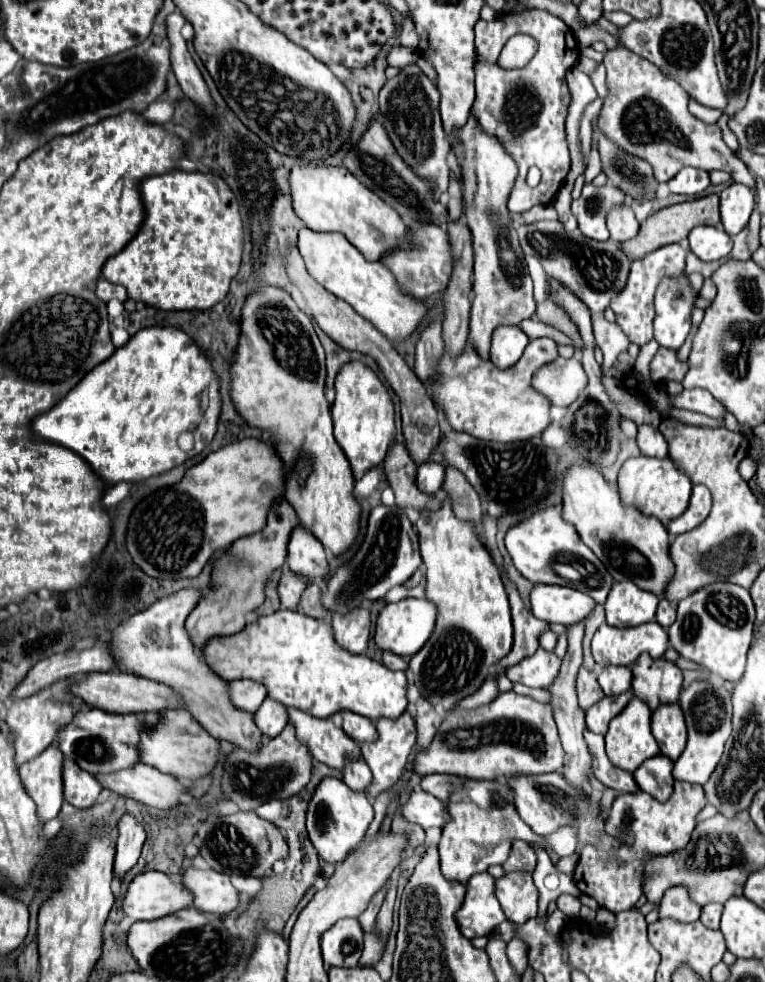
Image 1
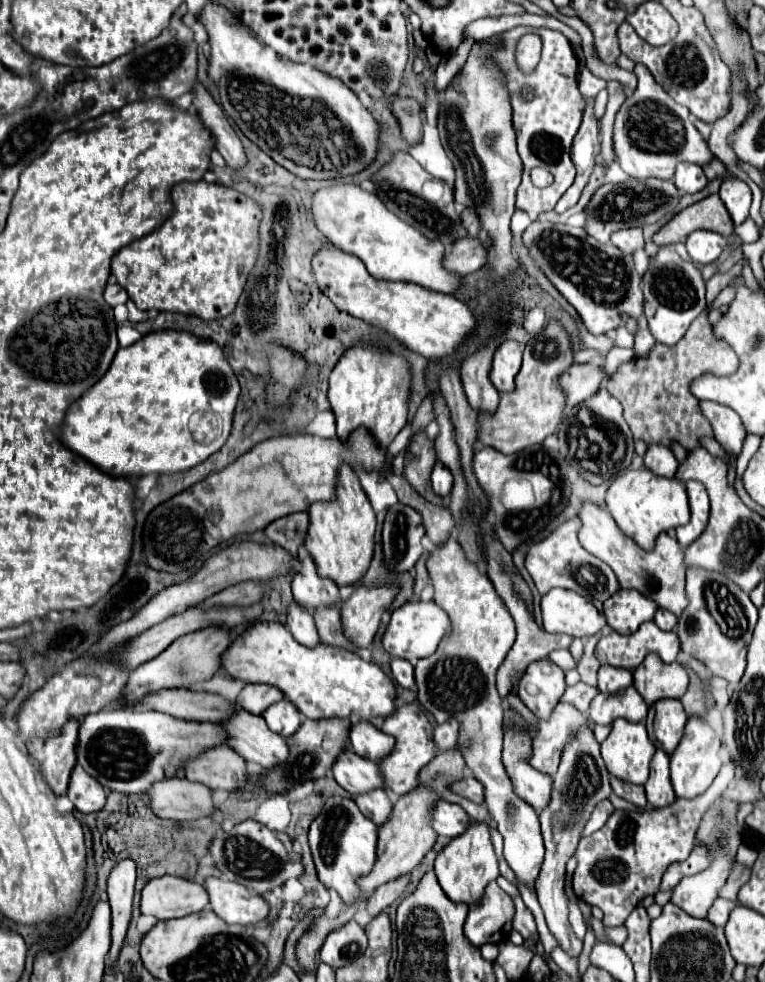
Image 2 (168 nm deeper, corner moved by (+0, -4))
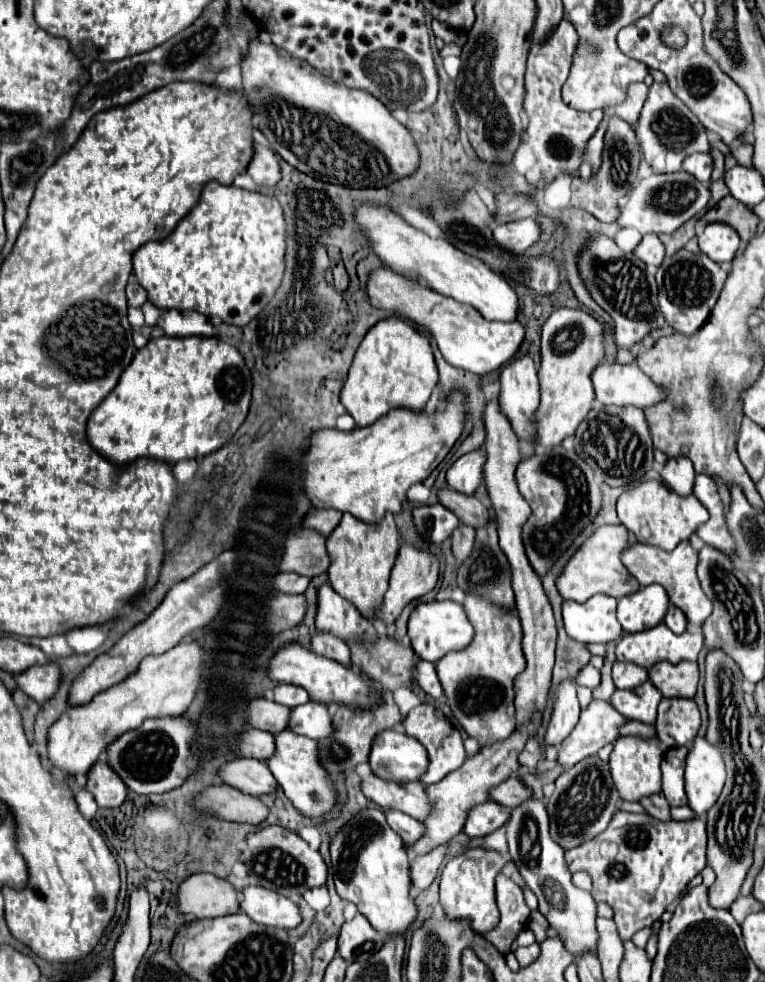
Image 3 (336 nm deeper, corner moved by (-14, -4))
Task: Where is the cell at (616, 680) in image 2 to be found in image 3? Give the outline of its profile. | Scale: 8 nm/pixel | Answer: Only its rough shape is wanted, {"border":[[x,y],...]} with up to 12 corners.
{"border":[[615,661],[617,689],[635,689],[647,681],[647,669]]}

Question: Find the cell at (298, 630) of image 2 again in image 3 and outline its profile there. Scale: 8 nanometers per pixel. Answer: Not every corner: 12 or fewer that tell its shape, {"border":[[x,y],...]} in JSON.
{"border":[[317,631],[311,649],[351,665],[349,647],[333,633]]}

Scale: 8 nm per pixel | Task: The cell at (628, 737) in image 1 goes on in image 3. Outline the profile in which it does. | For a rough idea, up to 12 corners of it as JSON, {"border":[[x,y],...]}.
{"border":[[619,737],[609,757],[621,799],[661,791],[663,751]]}

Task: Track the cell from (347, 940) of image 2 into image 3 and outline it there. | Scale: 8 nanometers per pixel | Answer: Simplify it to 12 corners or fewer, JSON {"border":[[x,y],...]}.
{"border":[[363,915],[343,923],[337,953],[367,961],[383,945],[383,935]]}

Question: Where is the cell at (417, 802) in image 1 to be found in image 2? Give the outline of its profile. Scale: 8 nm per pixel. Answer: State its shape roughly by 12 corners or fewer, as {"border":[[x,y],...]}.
{"border":[[439,801],[433,829],[445,837],[465,833],[471,817],[461,805]]}

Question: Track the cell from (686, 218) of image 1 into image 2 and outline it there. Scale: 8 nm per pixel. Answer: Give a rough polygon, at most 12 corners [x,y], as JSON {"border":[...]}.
{"border":[[717,195],[677,213],[657,245],[685,241],[697,229],[733,235],[733,219]]}

